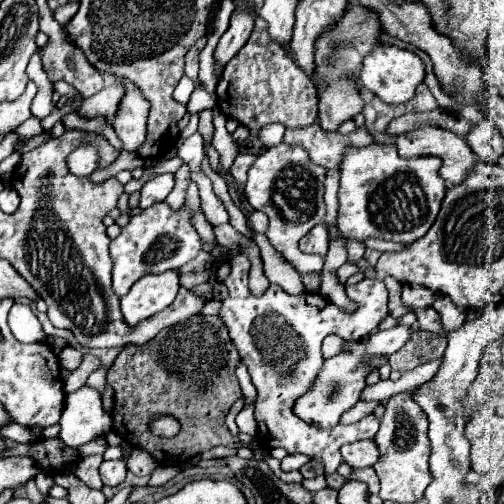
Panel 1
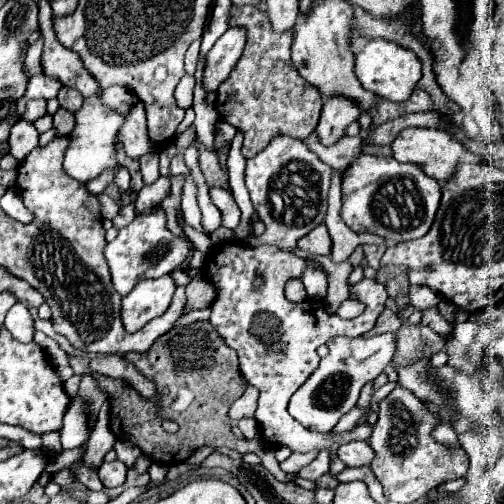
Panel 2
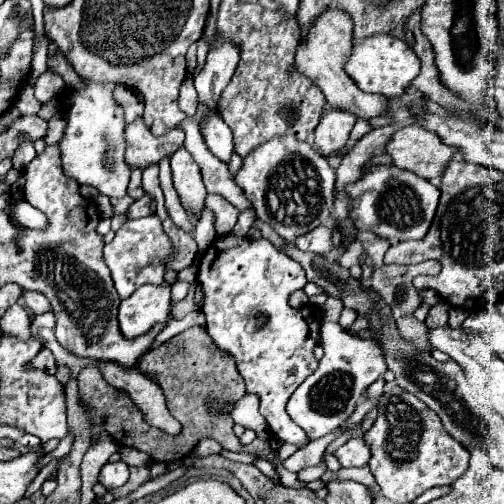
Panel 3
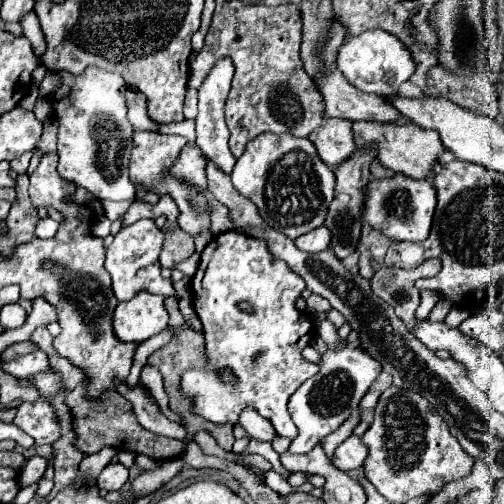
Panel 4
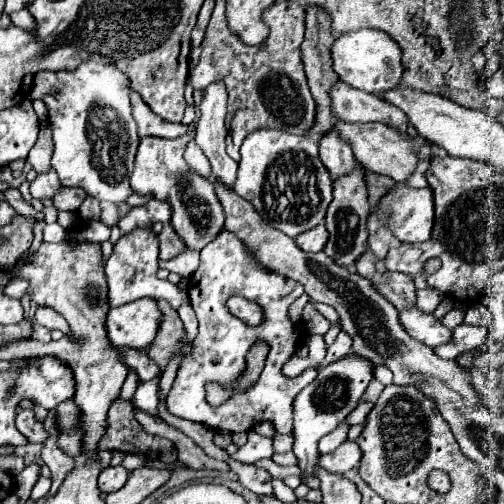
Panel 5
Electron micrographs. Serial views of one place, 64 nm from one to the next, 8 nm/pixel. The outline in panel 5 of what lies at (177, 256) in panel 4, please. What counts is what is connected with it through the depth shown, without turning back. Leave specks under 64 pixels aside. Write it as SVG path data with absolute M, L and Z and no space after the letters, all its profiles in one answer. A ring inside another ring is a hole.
M160 236L160 260L172 260L186 250L188 246L180 240L180 236Z

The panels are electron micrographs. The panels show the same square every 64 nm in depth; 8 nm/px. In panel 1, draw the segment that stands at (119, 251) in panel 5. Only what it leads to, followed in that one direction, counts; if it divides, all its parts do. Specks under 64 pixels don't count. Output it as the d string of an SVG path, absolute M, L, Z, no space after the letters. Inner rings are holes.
M190 180L188 190L186 190L184 208L172 210L166 202L158 202L130 218L128 226L122 228L120 236L116 236L110 242L110 254L114 260L112 290L116 296L122 298L124 294L128 294L130 286L144 274L162 274L166 270L178 270L180 266L196 258L196 254L202 250L202 240L192 224L194 212L200 214L202 208L200 208L198 186L196 182Z

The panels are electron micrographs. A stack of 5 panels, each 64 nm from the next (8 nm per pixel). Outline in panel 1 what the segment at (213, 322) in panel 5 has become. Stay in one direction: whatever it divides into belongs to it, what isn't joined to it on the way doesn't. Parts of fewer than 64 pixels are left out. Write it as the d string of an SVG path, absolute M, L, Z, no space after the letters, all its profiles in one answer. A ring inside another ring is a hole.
M238 254L230 260L230 266L232 272L224 280L230 296L222 300L220 316L228 326L230 338L240 352L242 362L248 366L252 382L258 390L256 422L266 428L266 438L272 448L282 446L290 454L306 454L312 460L320 460L326 474L334 474L342 464L340 446L362 438L374 438L380 428L380 418L368 414L356 424L338 424L324 430L300 420L292 412L292 404L296 404L296 396L300 396L300 392L308 392L308 384L316 380L316 372L324 366L326 358L322 356L322 340L328 334L338 334L356 342L362 340L362 336L372 334L388 316L388 290L380 278L364 278L358 284L346 286L346 296L356 304L354 312L346 312L320 294L306 292L290 296L276 284L256 298L248 290L250 260L244 254Z

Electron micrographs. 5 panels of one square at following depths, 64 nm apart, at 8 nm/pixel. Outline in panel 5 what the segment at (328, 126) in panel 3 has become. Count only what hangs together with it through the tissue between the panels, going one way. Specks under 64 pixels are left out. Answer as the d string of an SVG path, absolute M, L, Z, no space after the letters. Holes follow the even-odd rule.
M330 128L328 132L324 132L318 140L318 148L320 148L320 160L322 164L328 168L332 178L338 178L346 172L350 172L356 166L354 154L350 144L340 136L338 128Z

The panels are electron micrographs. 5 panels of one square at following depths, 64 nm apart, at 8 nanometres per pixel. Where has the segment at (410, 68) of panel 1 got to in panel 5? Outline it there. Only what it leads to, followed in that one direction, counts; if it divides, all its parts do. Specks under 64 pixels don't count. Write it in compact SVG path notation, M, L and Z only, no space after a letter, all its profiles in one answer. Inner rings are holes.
M380 30L346 32L338 36L332 44L332 60L340 80L370 94L382 94L382 92L394 90L406 72L402 64L400 46L386 32L380 32Z

